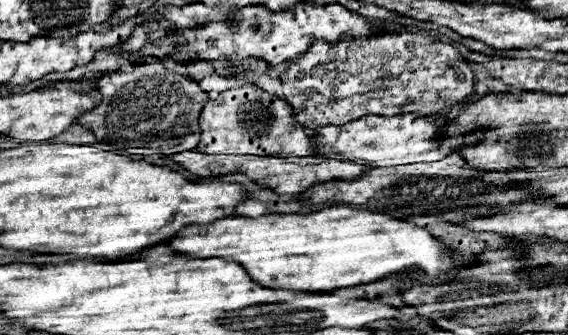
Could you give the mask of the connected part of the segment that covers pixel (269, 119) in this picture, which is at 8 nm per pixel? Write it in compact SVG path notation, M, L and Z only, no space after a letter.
M243 85L243 87L237 87L237 89L229 89L225 93L221 93L217 99L207 101L203 111L201 111L199 125L201 125L201 141L197 145L197 151L201 151L201 153L277 155L277 157L295 155L295 157L305 157L305 155L311 155L315 151L315 145L311 145L309 131L293 121L291 107L283 99L265 93L257 85Z

